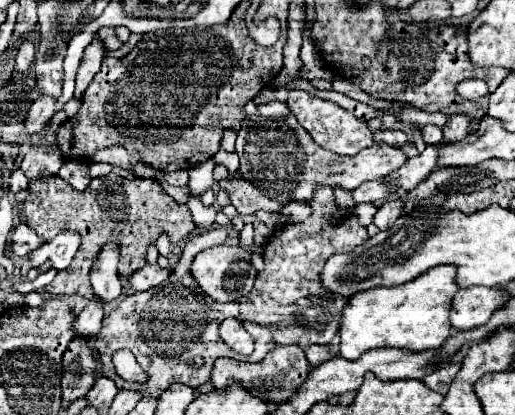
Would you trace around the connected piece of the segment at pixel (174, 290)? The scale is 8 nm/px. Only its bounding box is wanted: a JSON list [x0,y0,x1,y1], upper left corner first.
[96,272,276,398]

